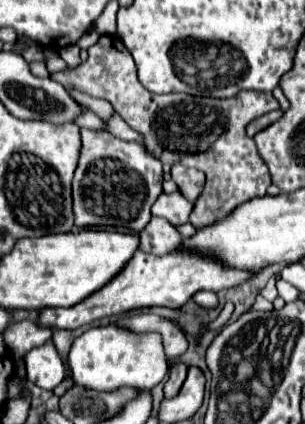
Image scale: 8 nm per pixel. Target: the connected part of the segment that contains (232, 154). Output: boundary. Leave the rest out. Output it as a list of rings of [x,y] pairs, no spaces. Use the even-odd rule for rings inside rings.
[[[100,37],[96,45],[92,45],[88,49],[88,59],[74,71],[60,71],[50,75],[54,81],[62,83],[64,87],[76,87],[92,97],[100,97],[112,103],[114,111],[130,125],[130,129],[134,129],[136,133],[142,135],[142,147],[156,157],[158,161],[162,161],[164,165],[174,165],[180,163],[184,167],[194,167],[204,171],[206,175],[206,187],[202,191],[202,195],[198,197],[192,215],[190,215],[190,223],[196,229],[204,229],[208,225],[212,225],[216,219],[224,219],[228,217],[238,205],[254,199],[254,197],[264,197],[266,189],[270,185],[270,173],[266,163],[262,161],[254,139],[246,137],[246,125],[250,121],[254,121],[256,117],[278,109],[278,101],[272,97],[272,93],[256,93],[256,91],[240,91],[236,97],[232,99],[210,99],[210,97],[192,97],[186,93],[170,93],[170,95],[156,95],[146,91],[138,77],[136,77],[136,65],[128,53],[128,49],[122,45],[122,41],[118,37]]]

